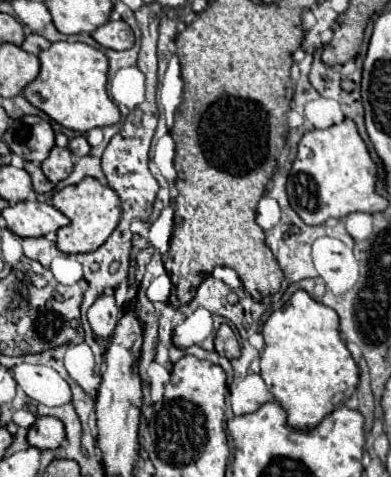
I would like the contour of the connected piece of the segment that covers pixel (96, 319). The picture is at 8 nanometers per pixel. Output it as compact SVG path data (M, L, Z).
M101 295L91 309L87 311L89 317L89 325L93 329L93 335L99 339L109 339L117 327L119 317L123 315L123 311L115 305L115 297L107 297Z

